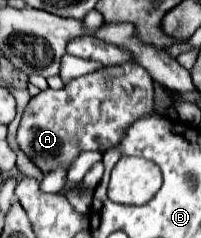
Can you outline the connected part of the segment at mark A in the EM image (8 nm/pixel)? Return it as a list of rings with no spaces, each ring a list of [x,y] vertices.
[[[134,62],[120,64],[120,66],[102,66],[96,72],[90,72],[86,76],[66,82],[64,88],[60,90],[48,88],[32,96],[18,126],[18,146],[42,170],[42,174],[50,174],[58,166],[68,170],[82,150],[106,152],[110,150],[110,146],[112,148],[120,146],[122,138],[126,136],[126,130],[146,114],[158,114],[158,110],[154,108],[152,76]]]

